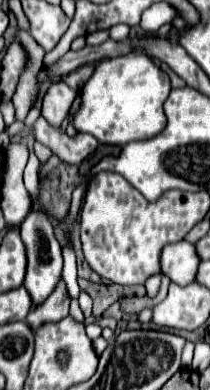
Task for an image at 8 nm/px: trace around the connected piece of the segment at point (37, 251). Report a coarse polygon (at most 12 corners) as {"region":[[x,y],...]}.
{"region":[[44,213],[22,227],[24,287],[34,305],[56,289],[62,249]]}

